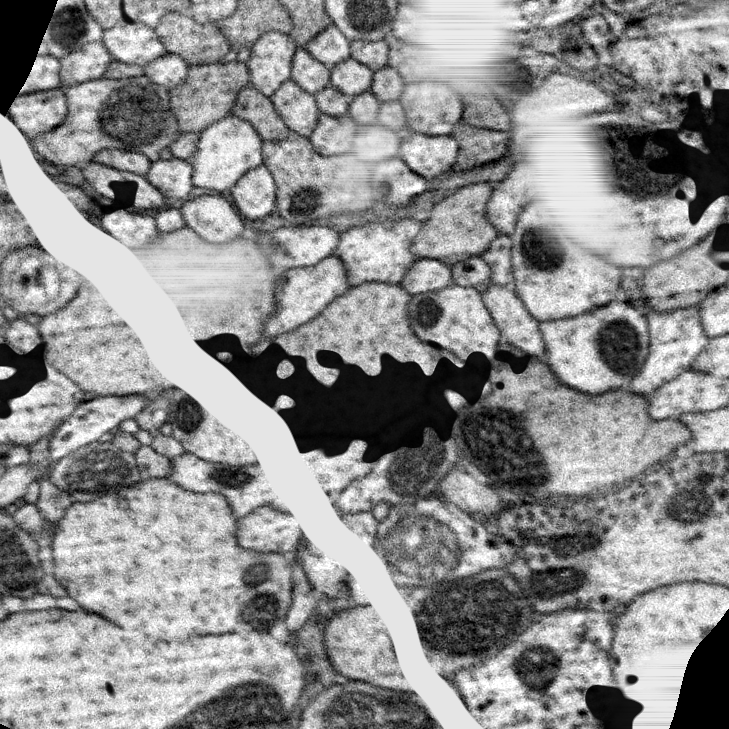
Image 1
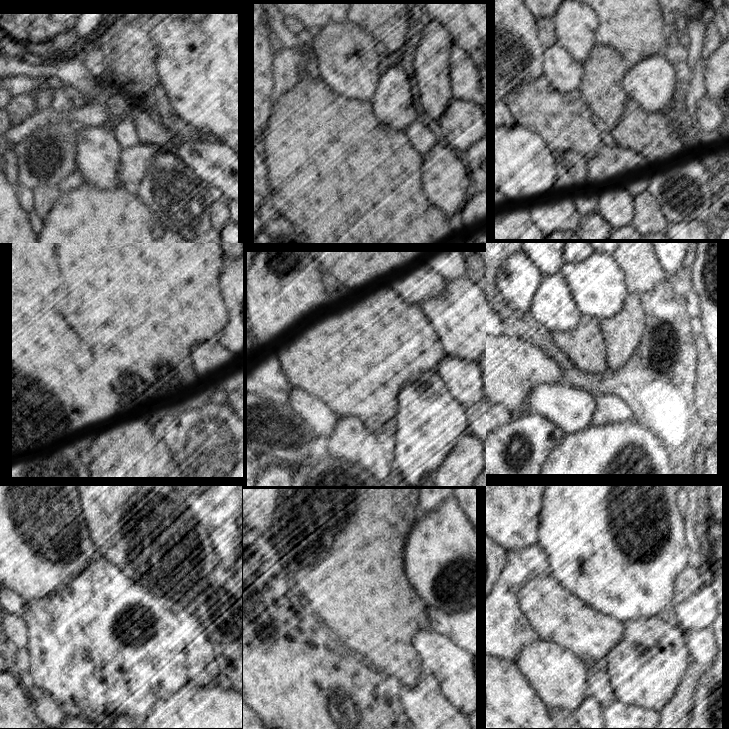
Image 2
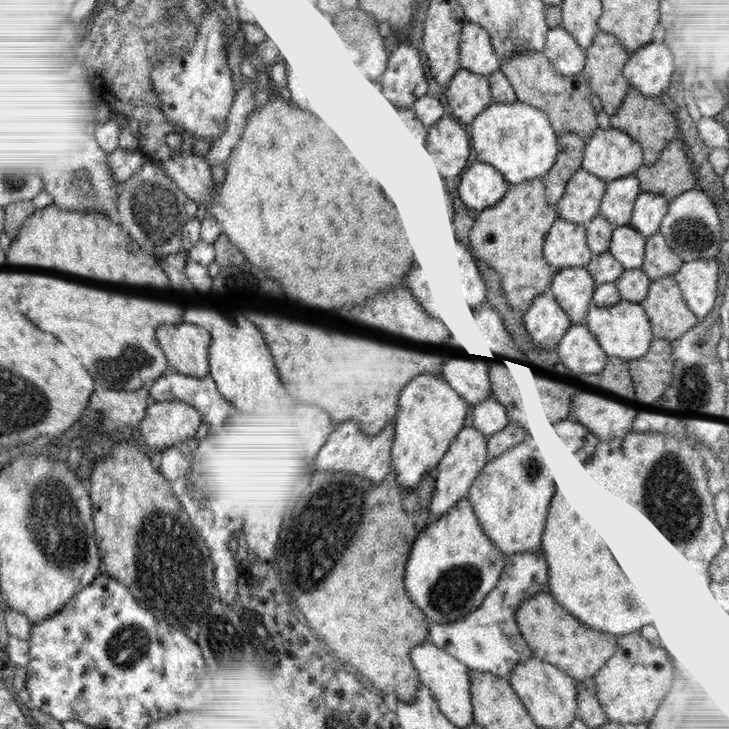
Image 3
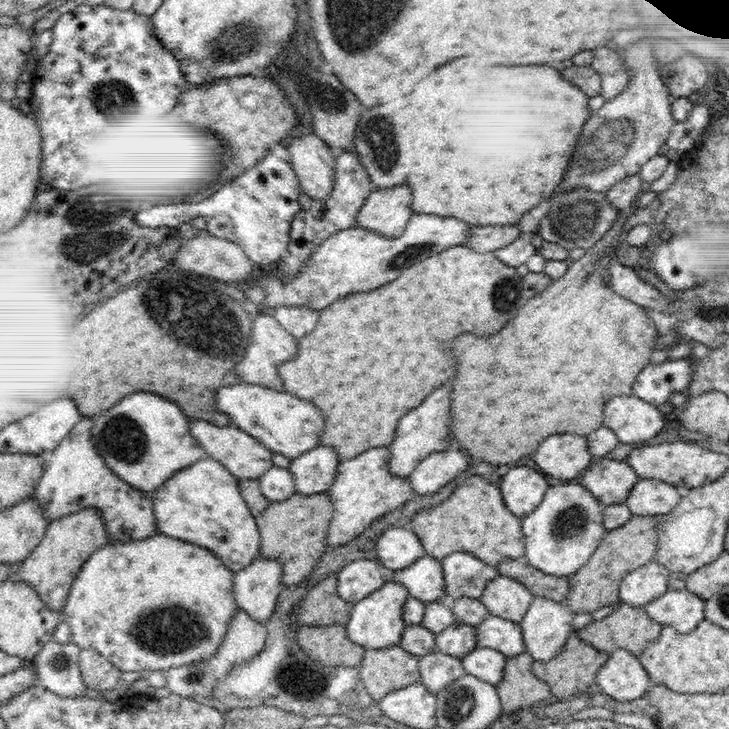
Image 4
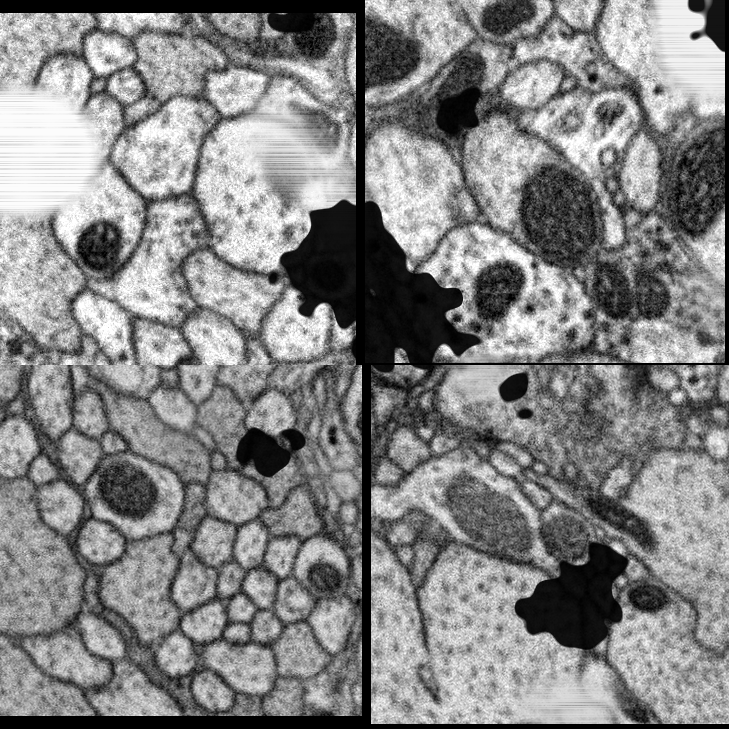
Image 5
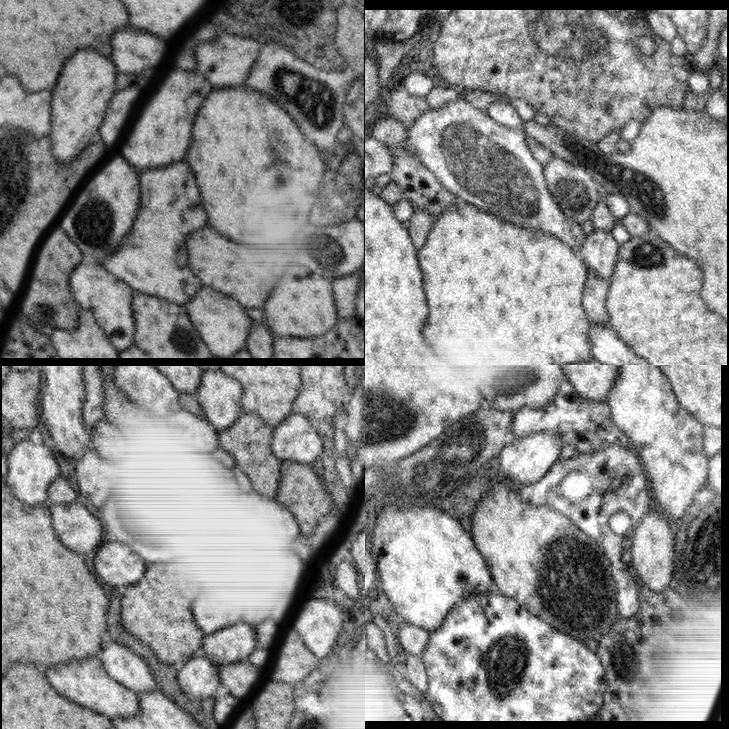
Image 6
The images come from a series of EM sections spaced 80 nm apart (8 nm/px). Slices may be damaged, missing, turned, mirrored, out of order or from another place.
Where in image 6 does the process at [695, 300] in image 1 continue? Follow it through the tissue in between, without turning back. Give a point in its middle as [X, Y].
[246, 273]

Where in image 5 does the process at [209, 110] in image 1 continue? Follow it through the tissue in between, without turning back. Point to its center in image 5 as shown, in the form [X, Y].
[132, 417]

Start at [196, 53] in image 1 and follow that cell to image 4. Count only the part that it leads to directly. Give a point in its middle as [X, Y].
[629, 628]

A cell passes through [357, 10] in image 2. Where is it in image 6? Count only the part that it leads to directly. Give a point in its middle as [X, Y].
[18, 403]

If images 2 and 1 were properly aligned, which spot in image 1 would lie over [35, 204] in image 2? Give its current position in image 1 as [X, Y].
[59, 597]

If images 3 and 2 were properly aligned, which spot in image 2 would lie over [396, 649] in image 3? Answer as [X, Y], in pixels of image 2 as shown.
[403, 638]

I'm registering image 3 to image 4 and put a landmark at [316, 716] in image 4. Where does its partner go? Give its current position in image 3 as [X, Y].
[726, 374]

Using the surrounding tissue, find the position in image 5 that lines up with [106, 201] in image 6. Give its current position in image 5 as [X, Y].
[114, 229]

